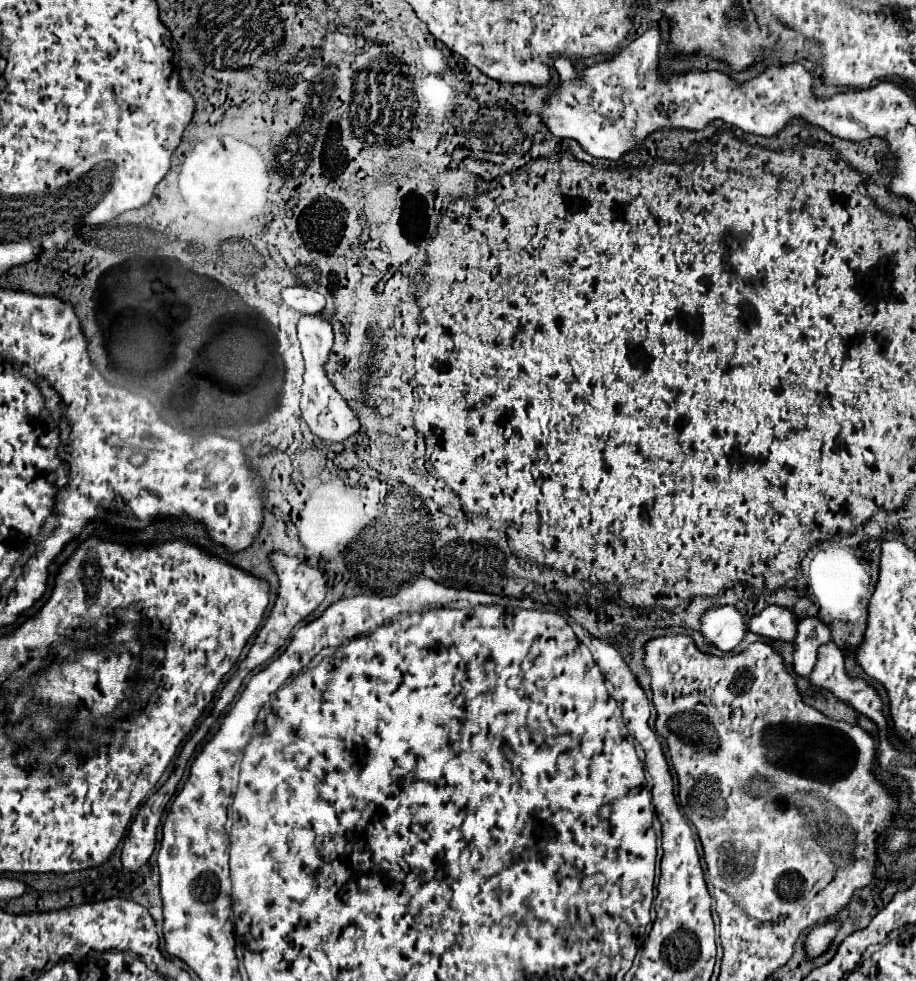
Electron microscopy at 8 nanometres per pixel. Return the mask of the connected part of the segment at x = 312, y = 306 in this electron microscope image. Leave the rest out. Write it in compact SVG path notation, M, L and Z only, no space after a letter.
M288 287L288 289L284 289L282 291L282 299L292 307L292 309L296 309L296 311L300 311L300 313L304 313L304 315L316 315L316 313L320 313L322 309L324 309L324 305L326 305L326 301L324 301L324 297L318 293L318 291L314 291L314 289L310 289L310 287Z

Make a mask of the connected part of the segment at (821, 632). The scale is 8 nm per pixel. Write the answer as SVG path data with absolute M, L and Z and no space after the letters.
M804 617L798 621L798 635L794 639L796 653L794 653L794 669L798 675L808 677L808 671L816 665L818 649L824 643L830 643L830 631L820 623L816 617Z

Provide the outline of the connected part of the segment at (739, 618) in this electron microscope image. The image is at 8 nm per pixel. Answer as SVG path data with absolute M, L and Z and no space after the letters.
M734 605L716 607L702 617L702 633L706 641L716 645L720 651L732 651L748 633L750 619L752 615L738 611Z

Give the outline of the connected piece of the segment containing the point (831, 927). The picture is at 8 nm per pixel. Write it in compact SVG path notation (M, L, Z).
M832 919L828 923L822 923L822 925L816 925L810 933L808 933L808 939L806 939L806 949L808 949L808 957L818 957L820 953L824 953L828 949L828 945L832 943L834 935L836 935L836 929L838 929L838 923Z

